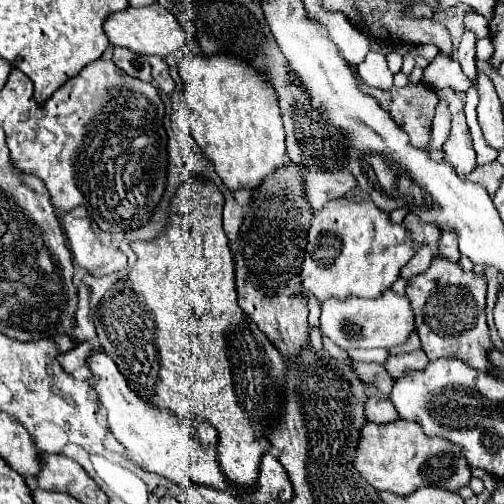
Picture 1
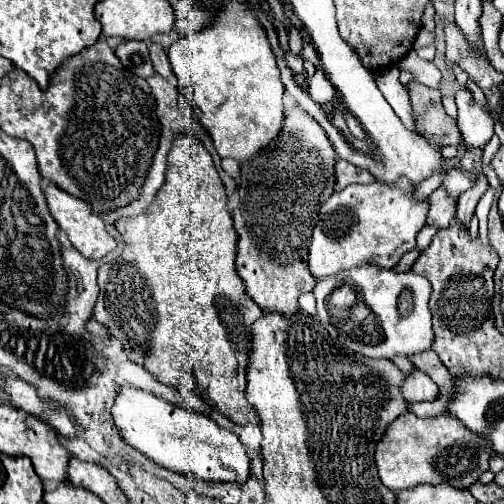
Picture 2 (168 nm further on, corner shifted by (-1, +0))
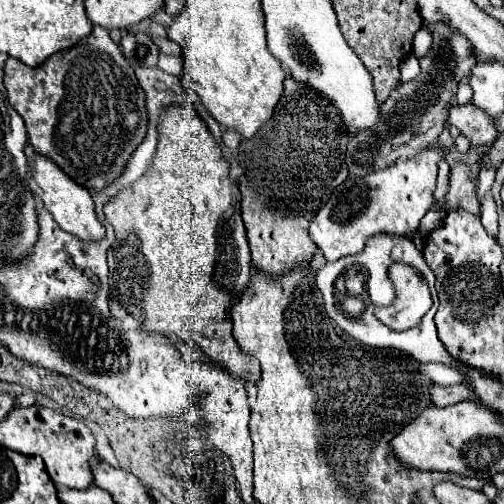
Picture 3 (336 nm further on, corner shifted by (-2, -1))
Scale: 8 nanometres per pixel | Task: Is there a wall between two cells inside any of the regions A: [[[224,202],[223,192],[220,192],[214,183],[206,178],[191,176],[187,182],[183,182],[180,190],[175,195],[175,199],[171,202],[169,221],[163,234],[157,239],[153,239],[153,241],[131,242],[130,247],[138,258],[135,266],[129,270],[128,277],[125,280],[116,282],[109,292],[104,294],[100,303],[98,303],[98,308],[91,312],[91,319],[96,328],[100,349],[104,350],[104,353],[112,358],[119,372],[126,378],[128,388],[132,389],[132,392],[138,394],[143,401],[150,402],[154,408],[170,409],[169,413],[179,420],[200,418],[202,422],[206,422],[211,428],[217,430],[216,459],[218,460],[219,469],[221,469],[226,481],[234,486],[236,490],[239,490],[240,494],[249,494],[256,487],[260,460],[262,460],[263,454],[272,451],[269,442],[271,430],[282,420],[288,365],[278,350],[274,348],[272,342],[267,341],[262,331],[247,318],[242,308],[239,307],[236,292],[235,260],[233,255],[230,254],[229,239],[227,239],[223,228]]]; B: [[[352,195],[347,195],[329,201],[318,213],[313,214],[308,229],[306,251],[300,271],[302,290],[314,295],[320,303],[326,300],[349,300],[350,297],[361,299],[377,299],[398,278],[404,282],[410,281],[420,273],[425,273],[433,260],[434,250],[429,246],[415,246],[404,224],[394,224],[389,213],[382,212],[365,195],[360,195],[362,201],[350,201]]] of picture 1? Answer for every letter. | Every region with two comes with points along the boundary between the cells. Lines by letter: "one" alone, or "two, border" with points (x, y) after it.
A: one
B: two, border (417, 246), (407, 263), (400, 270), (399, 277)

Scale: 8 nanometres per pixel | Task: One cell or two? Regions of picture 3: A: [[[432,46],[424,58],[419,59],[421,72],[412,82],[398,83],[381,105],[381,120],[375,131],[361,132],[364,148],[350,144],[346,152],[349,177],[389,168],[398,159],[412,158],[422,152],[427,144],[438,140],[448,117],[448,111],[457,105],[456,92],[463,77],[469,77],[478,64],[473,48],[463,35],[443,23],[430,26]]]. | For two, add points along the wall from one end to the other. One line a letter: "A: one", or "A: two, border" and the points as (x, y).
A: one

